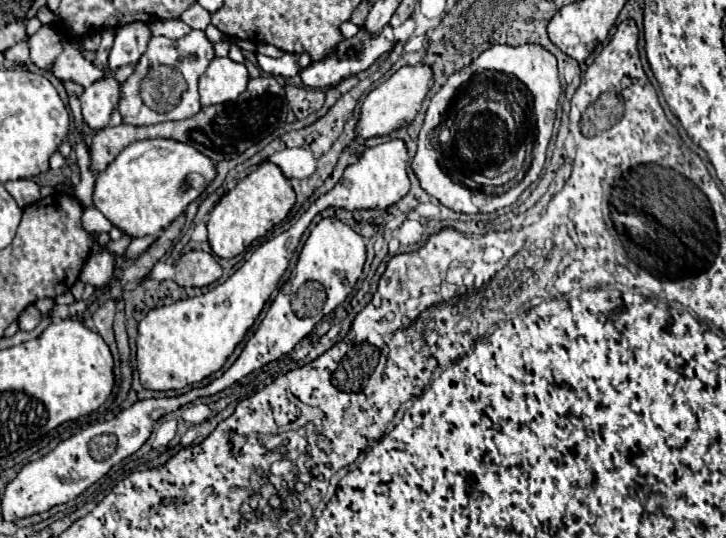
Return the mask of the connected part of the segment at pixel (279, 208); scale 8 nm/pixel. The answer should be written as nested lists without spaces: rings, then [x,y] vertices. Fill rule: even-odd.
[[[263,162],[255,172],[243,178],[231,192],[227,192],[215,210],[209,214],[207,232],[209,246],[219,258],[233,258],[241,254],[253,240],[265,236],[275,224],[279,224],[295,206],[295,192],[291,182],[273,162]]]

